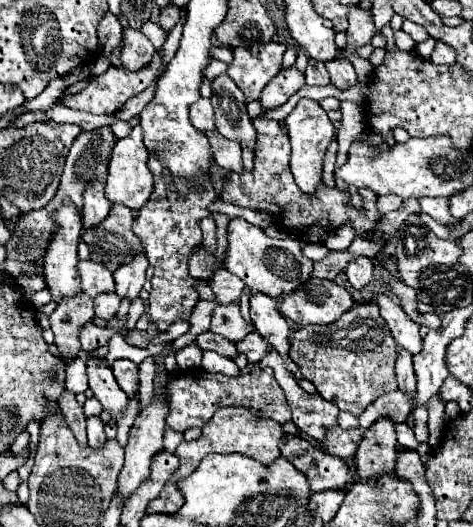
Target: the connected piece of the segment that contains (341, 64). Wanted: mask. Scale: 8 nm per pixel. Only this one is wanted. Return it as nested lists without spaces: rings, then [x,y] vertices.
[[[335,58],[335,60],[327,62],[325,66],[329,70],[331,82],[337,88],[349,88],[349,86],[353,86],[357,82],[357,72],[355,72],[349,58]]]

